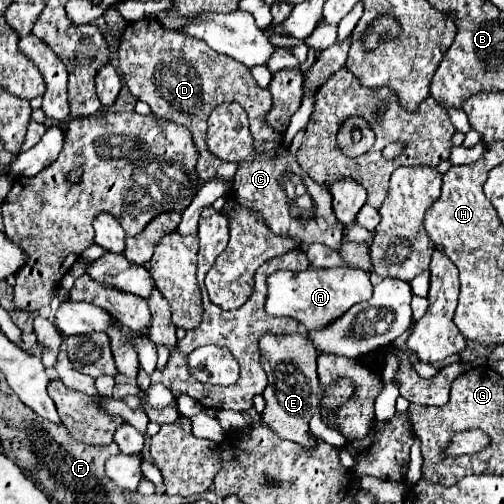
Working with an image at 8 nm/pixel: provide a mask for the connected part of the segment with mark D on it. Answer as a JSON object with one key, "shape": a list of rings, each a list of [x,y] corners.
{"shape":[[[142,18],[130,22],[124,28],[118,54],[120,68],[124,72],[130,92],[138,100],[146,102],[152,108],[154,116],[190,128],[200,154],[196,166],[200,180],[206,182],[214,176],[232,180],[236,172],[236,164],[218,160],[206,148],[206,120],[210,112],[216,108],[216,104],[222,104],[224,100],[238,102],[248,112],[256,150],[268,152],[282,144],[282,134],[278,134],[266,124],[266,114],[272,108],[270,90],[260,88],[246,66],[240,66],[240,62],[232,62],[232,58],[218,54],[202,40],[184,36],[180,32],[170,32],[164,26],[160,26],[160,22],[154,18]]]}

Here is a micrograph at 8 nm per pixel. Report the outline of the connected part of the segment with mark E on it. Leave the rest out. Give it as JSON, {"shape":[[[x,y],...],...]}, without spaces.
{"shape":[[[266,332],[260,336],[260,364],[268,376],[266,410],[260,416],[260,422],[272,426],[272,430],[280,438],[292,440],[304,448],[312,448],[316,442],[320,442],[320,438],[312,436],[308,428],[308,422],[318,412],[320,404],[316,356],[316,348],[308,340],[306,332],[294,332],[284,336]]]}

